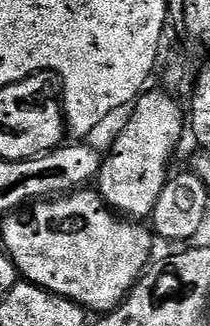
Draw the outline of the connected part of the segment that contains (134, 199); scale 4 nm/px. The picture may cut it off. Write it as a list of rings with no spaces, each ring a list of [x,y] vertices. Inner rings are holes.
[[[167,89],[163,91],[144,90],[143,94],[135,100],[131,116],[127,119],[127,124],[119,131],[119,136],[115,139],[115,144],[111,147],[108,155],[102,156],[97,176],[97,190],[99,196],[103,198],[104,204],[110,210],[126,217],[132,221],[143,221],[151,216],[153,209],[157,205],[157,197],[161,197],[161,189],[165,189],[169,178],[167,166],[171,163],[171,158],[175,155],[175,150],[179,147],[183,135],[185,139],[185,107],[174,99],[172,92]]]

